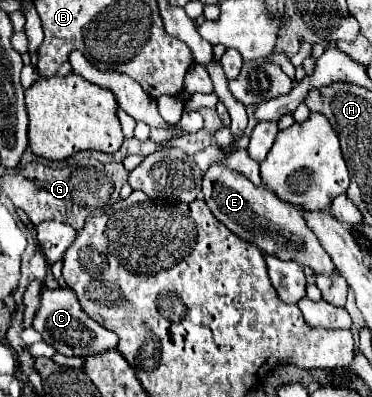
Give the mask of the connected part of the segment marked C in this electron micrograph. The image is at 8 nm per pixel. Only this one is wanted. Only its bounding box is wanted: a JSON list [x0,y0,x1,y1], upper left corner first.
[33,288,119,358]

